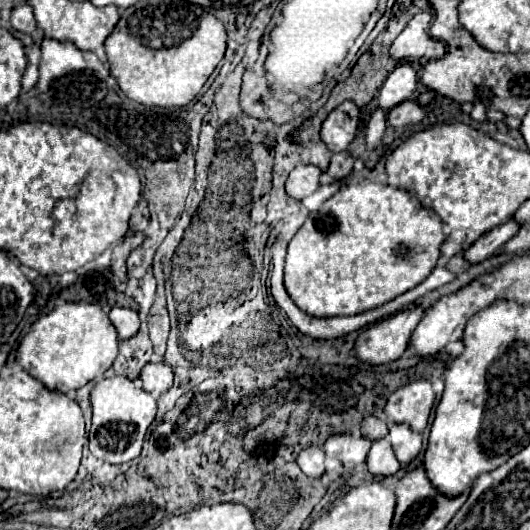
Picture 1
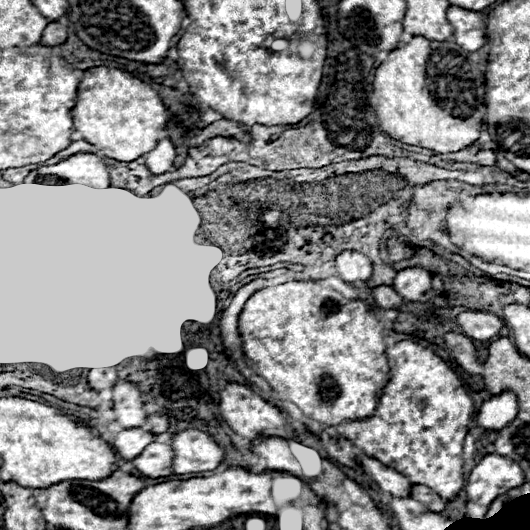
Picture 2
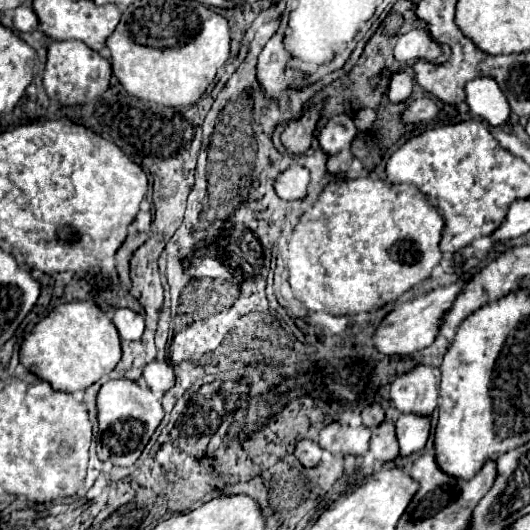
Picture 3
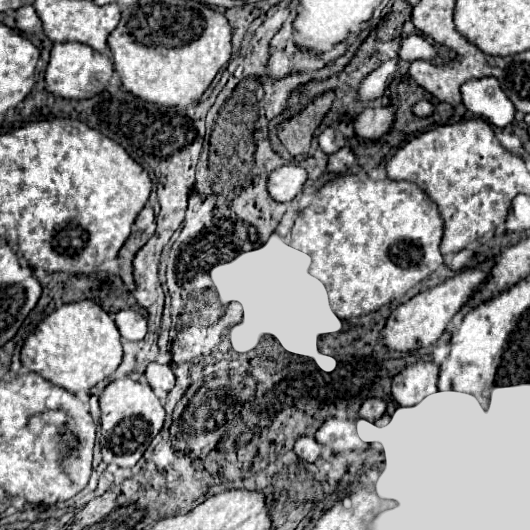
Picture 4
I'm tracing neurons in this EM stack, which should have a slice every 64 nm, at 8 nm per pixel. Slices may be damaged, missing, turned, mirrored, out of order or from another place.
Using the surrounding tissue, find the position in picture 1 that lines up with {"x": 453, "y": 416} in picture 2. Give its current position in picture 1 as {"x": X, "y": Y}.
{"x": 474, "y": 145}

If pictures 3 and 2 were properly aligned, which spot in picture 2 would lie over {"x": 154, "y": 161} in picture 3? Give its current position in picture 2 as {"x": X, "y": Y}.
{"x": 322, "y": 124}

